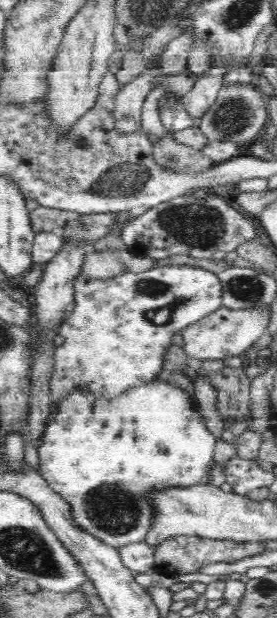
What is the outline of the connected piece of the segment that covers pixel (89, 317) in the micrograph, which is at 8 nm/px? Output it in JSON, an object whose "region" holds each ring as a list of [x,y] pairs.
{"region":[[[162,264],[144,272],[128,273],[106,283],[87,283],[76,278],[73,300],[76,303],[70,320],[59,331],[65,340],[55,352],[56,371],[50,380],[51,400],[59,399],[75,388],[98,396],[116,396],[129,388],[156,381],[165,371],[165,361],[176,338],[193,324],[224,307],[224,289],[220,277],[206,268],[190,264]]]}

